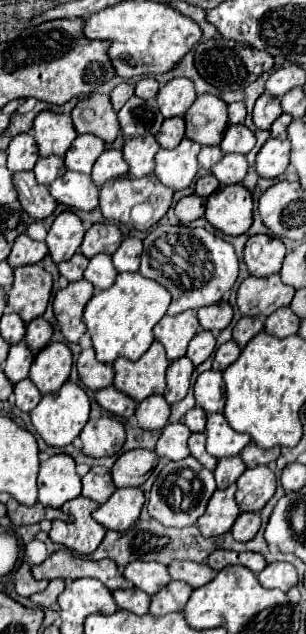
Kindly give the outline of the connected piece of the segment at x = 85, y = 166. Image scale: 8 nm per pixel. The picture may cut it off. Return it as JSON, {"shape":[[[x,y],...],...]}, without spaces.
{"shape":[[[78,135],[70,145],[68,153],[64,155],[66,169],[78,173],[90,173],[98,155],[106,149],[106,143],[92,135]]]}

